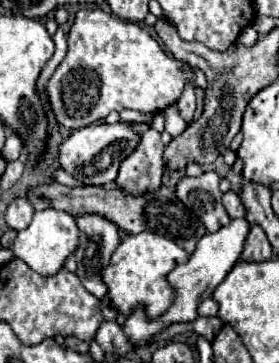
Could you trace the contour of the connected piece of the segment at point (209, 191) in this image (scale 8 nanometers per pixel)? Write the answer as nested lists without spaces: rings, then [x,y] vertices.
[[[203,172],[195,178],[179,178],[175,194],[187,208],[191,208],[201,218],[207,232],[217,232],[221,226],[227,226],[231,222],[221,204],[219,176],[215,172]]]

